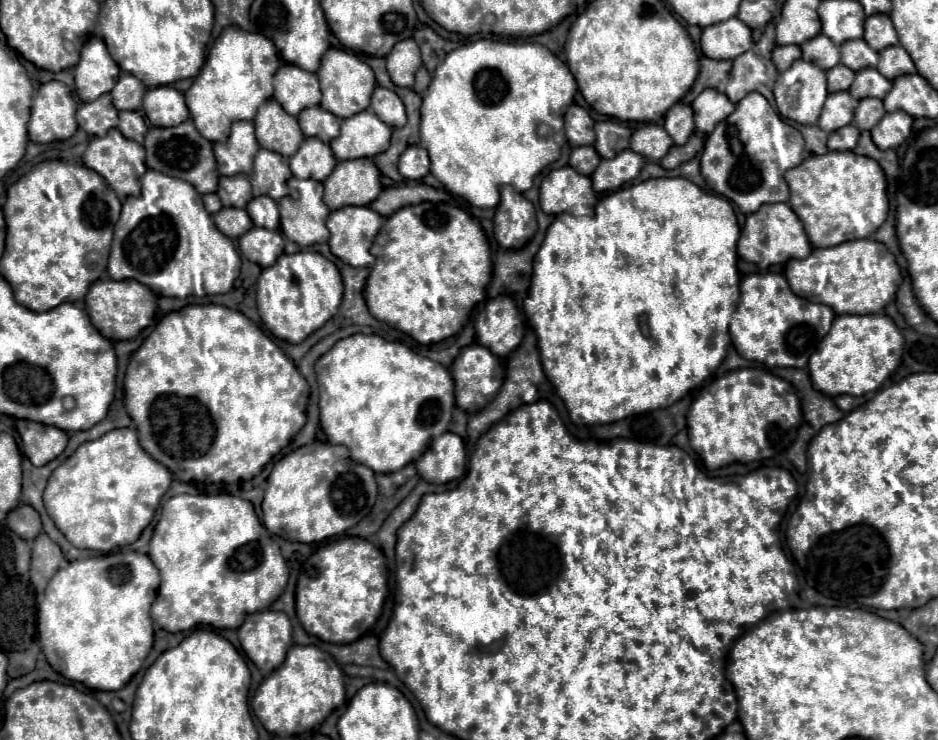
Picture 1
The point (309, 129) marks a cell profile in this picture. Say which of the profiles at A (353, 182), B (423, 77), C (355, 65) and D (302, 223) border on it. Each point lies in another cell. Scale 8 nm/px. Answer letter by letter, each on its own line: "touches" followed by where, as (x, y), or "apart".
A: apart
B: apart
C: touches (330, 112)
D: apart

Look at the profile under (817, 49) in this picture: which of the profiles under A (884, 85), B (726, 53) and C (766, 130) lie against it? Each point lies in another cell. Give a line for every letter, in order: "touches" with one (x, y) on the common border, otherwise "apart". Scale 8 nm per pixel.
A: apart
B: apart
C: apart

